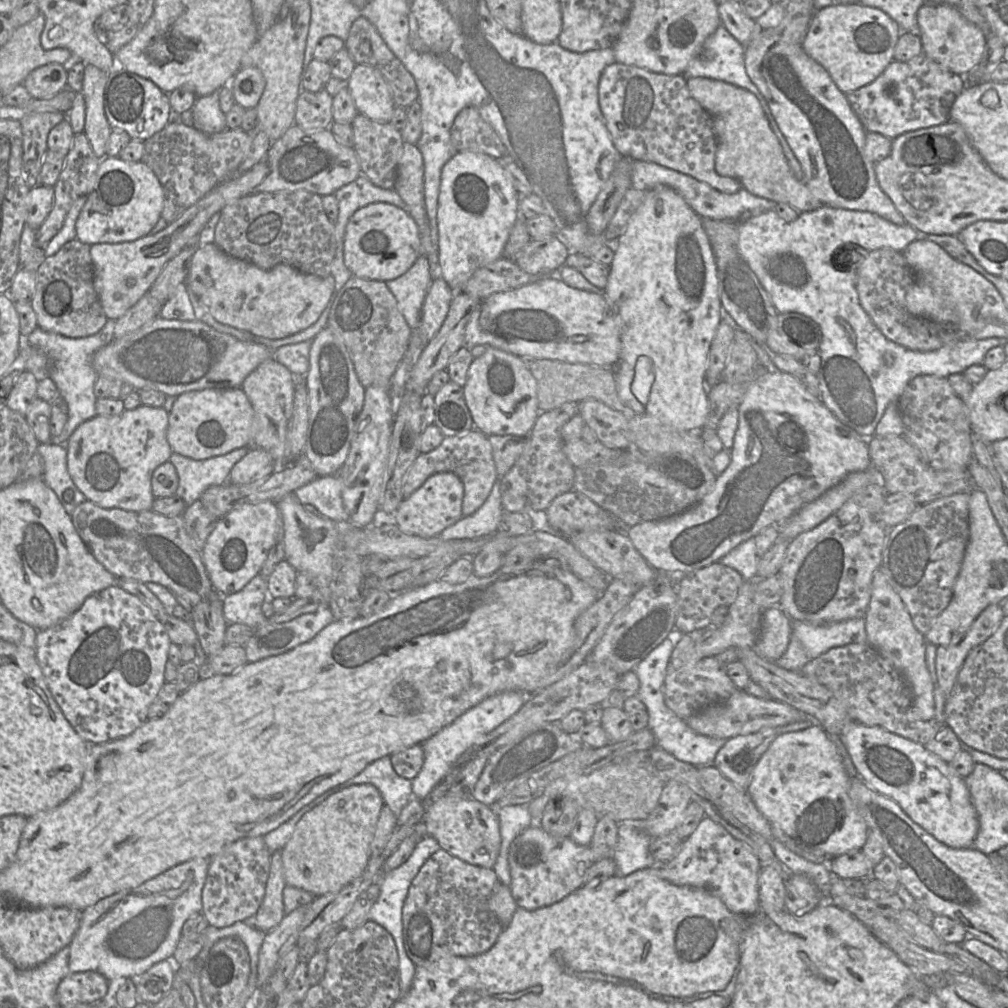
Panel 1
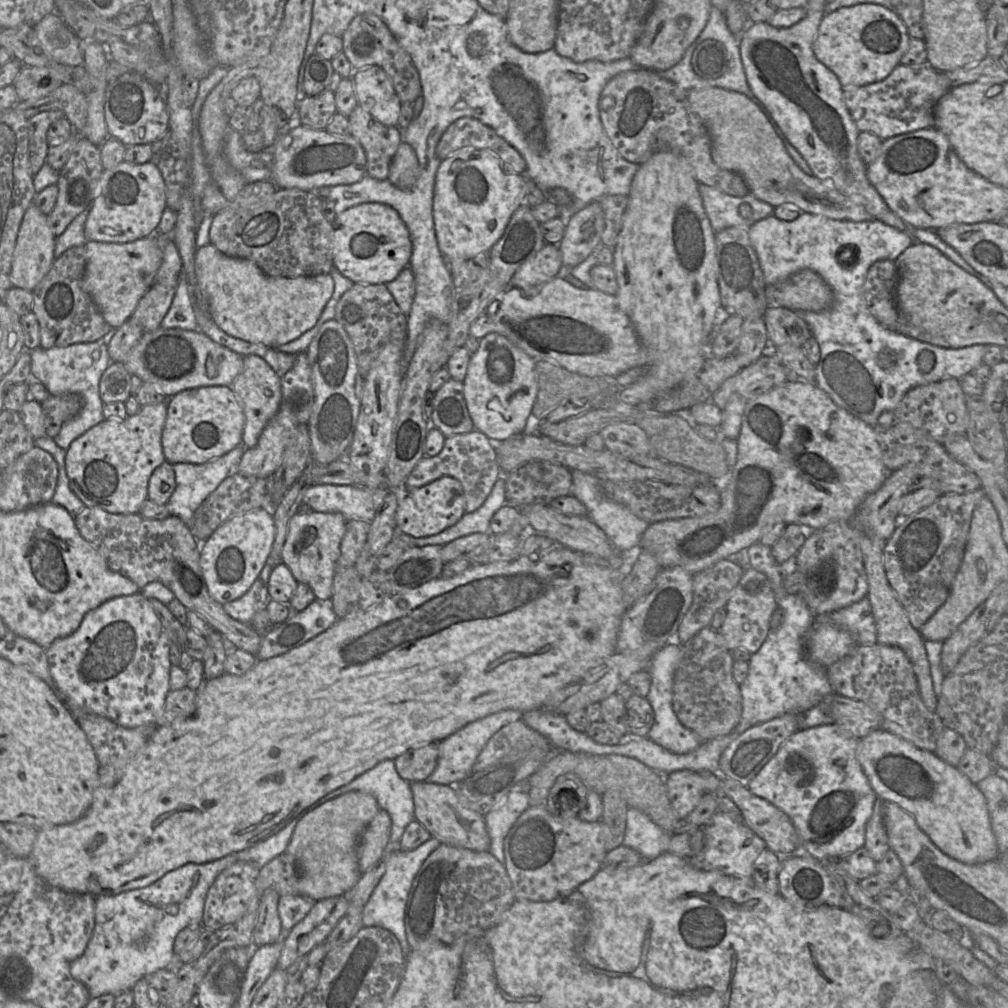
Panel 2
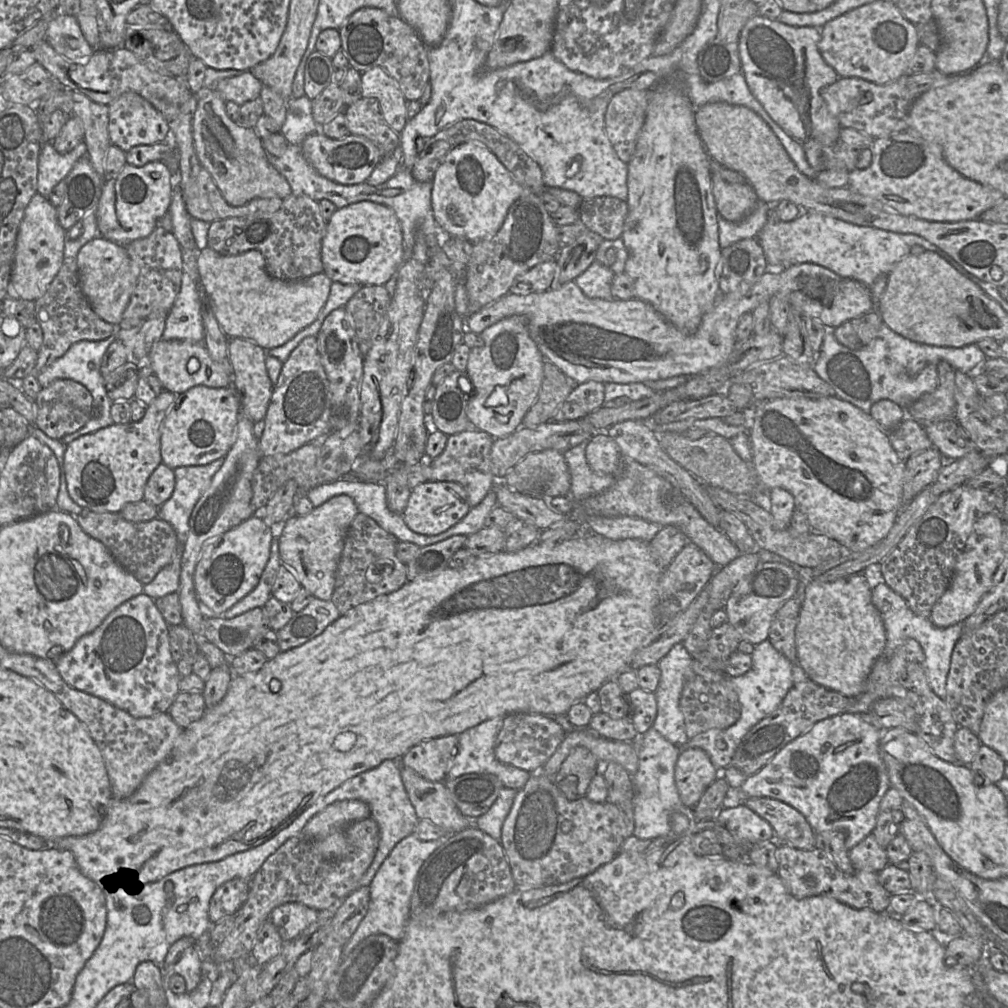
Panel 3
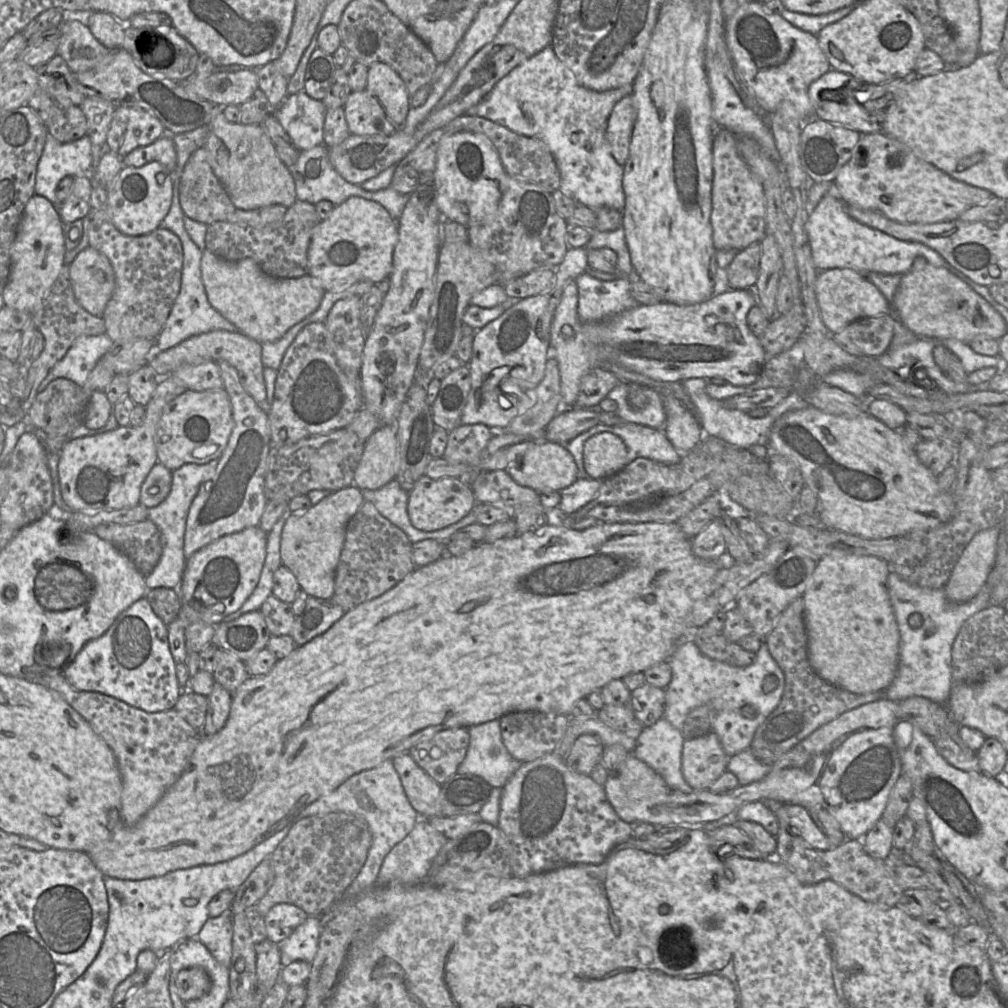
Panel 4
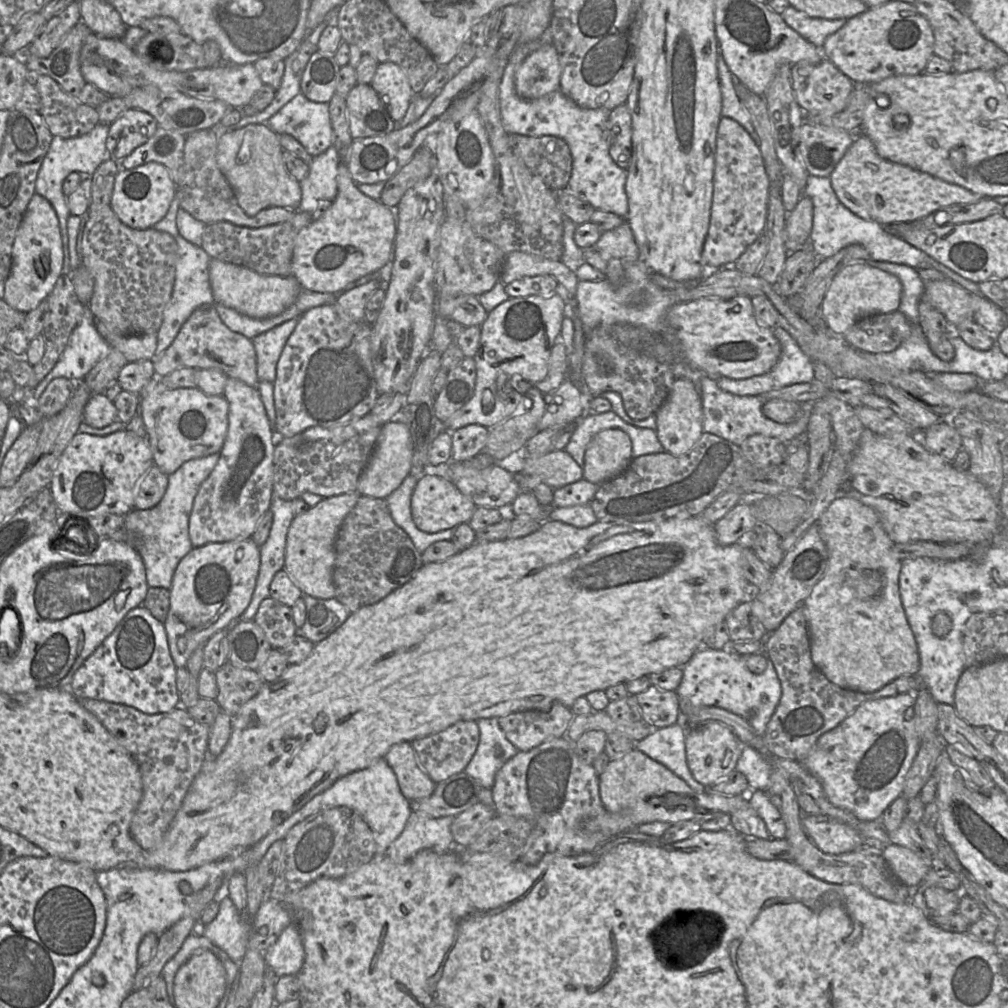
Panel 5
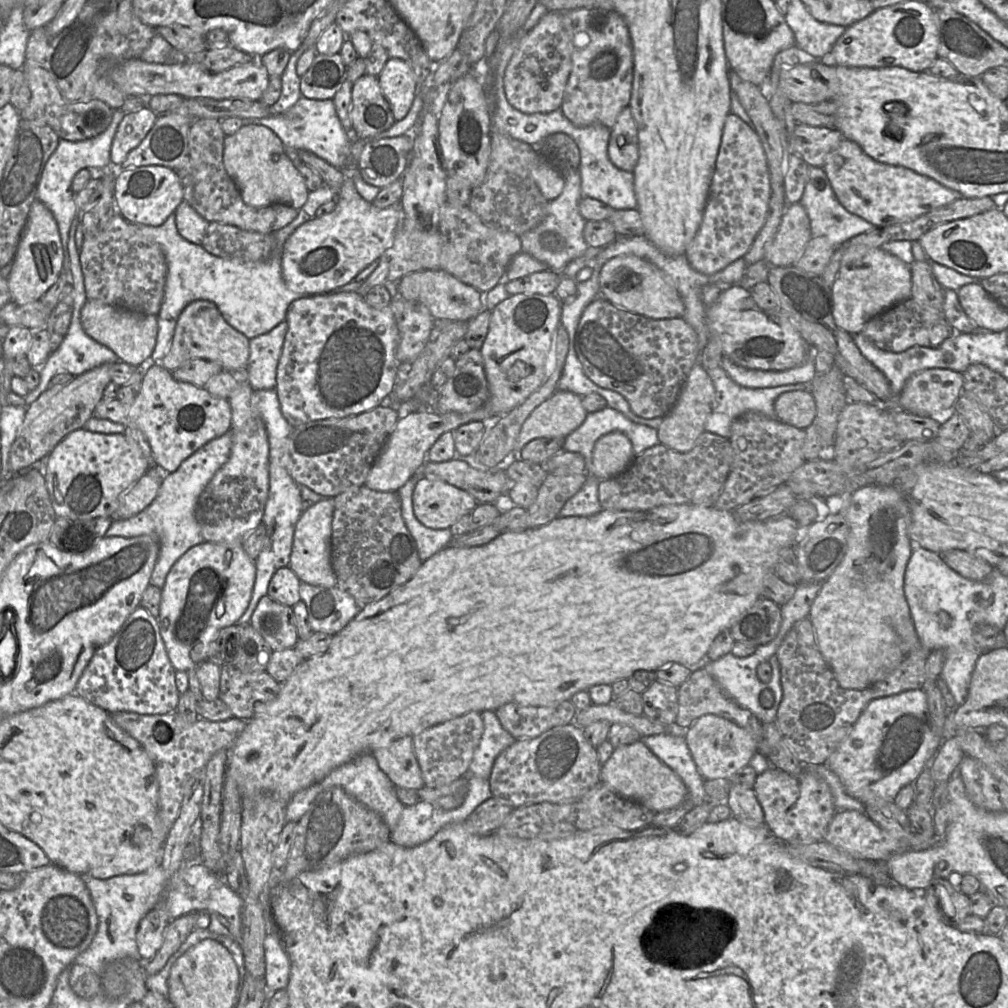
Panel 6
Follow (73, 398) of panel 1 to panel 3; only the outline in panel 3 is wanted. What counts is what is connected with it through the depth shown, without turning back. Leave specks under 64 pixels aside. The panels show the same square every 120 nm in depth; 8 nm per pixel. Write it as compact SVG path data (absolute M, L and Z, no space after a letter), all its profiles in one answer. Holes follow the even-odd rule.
M115 330L111 336L104 340L81 340L74 343L63 356L56 359L53 363L36 375L39 385L42 388L48 387L54 380L57 379L72 379L83 384L91 393L94 406L97 406L100 409L100 417L91 417L78 431L68 434L61 439L65 445L82 435L95 432L114 423L110 412L113 401L107 395L105 379L101 375L100 367L102 358L107 348L116 339L117 331L118 330Z

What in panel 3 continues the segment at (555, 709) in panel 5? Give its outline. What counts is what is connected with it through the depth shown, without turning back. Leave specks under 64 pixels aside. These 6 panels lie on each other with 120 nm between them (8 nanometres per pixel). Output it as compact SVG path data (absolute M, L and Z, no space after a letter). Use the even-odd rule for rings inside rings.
M532 713L508 714L504 717L503 726L495 741L495 756L504 764L535 773L541 770L555 753L566 733L555 717Z

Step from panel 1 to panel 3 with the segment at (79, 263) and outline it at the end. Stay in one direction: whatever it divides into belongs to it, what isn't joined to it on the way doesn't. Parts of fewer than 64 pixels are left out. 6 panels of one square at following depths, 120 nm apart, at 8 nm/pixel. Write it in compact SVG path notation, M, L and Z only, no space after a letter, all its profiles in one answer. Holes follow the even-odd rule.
M76 258L64 259L63 264L48 286L46 292L35 303L36 323L42 329L43 342L37 352L34 373L38 374L63 356L74 343L81 340L104 340L117 329L115 325L100 318L83 294Z

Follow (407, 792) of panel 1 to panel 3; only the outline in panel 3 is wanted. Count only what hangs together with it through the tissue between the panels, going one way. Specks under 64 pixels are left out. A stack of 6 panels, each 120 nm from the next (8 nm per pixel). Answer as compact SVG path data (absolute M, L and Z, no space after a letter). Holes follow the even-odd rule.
M400 759L385 760L379 766L348 779L301 813L303 814L302 823L303 826L305 826L313 816L335 802L361 800L368 804L371 812L370 817L374 819L379 826L379 844L371 865L357 884L357 889L363 886L370 886L381 864L388 857L396 844L408 835L414 833L414 829L419 822L415 808L409 800L408 794L404 788L401 778L401 766L398 760Z

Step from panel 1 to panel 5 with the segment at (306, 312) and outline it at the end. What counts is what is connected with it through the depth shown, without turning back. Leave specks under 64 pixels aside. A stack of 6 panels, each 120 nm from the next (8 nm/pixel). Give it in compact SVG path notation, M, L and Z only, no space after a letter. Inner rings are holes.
M211 258L208 271L215 302L253 318L267 318L282 313L295 302L302 289L294 276L263 275L216 258Z

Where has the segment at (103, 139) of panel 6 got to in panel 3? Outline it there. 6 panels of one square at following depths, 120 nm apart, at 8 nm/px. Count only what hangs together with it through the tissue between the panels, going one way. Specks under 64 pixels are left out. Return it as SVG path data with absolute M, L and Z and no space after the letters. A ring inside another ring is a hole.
M51 141L44 142L38 158L37 193L48 198L54 186L66 178L73 165L85 155L84 141L66 154L58 153Z

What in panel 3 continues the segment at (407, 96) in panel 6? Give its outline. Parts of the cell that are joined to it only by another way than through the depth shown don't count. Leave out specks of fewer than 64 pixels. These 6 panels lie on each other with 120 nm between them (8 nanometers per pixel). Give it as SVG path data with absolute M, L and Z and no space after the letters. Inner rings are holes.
M381 67L362 72L362 96L379 100L381 112L388 125L400 133L407 121L407 99L399 83Z

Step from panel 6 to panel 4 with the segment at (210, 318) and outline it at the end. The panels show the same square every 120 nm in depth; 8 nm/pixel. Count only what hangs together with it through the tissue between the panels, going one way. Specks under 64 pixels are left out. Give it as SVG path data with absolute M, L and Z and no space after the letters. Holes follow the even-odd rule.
M213 330L193 335L165 351L158 352L147 364L153 368L159 377L164 377L182 365L197 365L207 361L216 362L224 360L237 370L244 389L268 413L266 386L263 377L264 366L261 355L261 343L240 331Z

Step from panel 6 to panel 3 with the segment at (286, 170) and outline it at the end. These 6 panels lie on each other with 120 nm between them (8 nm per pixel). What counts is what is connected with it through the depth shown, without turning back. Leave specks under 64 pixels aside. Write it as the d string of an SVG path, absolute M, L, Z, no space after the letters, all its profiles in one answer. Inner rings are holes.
M214 88L206 89L199 98L192 121L194 147L200 165L212 176L225 201L232 207L243 206L255 198L279 197L292 194L288 180L270 163L268 153L252 128L244 128L232 121L225 110L226 101Z

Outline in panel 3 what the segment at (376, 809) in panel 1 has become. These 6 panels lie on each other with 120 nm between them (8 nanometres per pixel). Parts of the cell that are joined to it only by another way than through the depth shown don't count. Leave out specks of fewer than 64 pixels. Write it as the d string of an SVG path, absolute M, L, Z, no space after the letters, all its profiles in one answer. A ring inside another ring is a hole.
M361 800L338 801L313 816L303 836L316 841L316 849L325 859L337 860L346 854L345 828L370 816L368 804Z

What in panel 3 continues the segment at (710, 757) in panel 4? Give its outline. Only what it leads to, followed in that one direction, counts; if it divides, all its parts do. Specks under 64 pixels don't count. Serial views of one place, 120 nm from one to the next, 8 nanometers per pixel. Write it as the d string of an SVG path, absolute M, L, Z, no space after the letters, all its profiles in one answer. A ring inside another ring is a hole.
M703 749L681 750L675 765L674 779L682 803L693 808L720 773Z

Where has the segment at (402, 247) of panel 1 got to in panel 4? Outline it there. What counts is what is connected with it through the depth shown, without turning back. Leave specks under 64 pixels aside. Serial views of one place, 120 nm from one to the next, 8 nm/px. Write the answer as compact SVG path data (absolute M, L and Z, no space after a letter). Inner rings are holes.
M351 196L315 227L308 249L308 274L319 280L325 291L340 291L359 281L379 283L392 272L397 241L397 221L384 206Z

